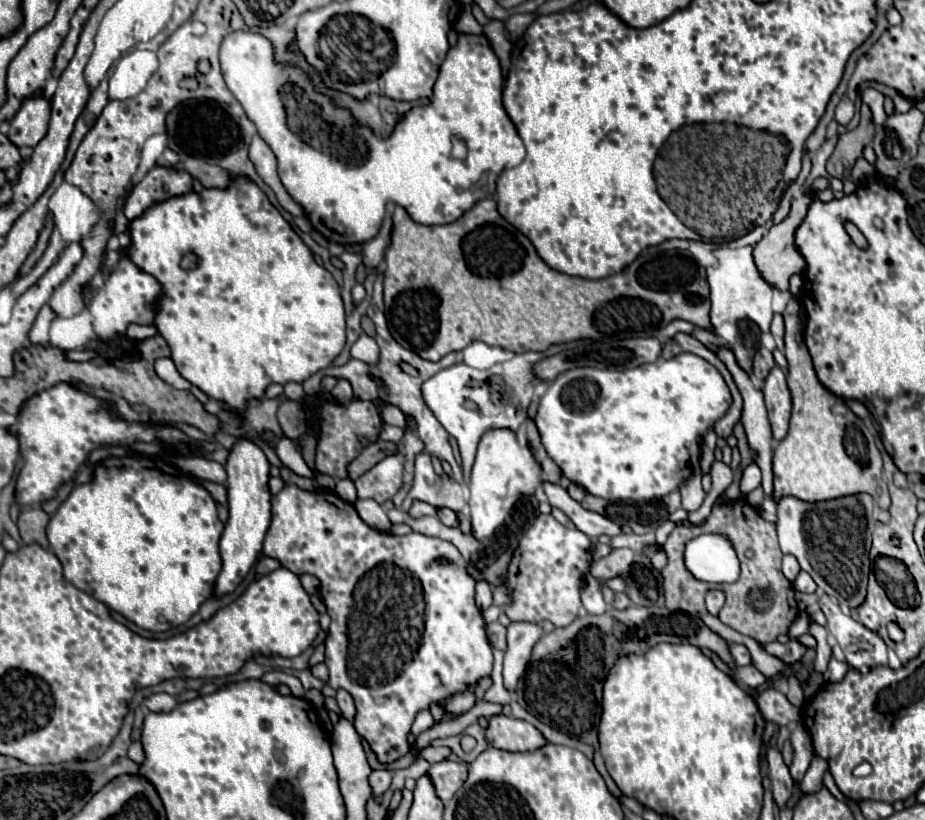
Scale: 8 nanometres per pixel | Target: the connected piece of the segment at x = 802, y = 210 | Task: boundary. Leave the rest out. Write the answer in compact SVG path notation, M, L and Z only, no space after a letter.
M825 177L815 179L815 183L813 183L799 199L793 201L789 217L787 217L783 223L773 225L773 227L769 229L769 233L767 233L767 235L755 245L755 249L753 249L755 265L757 265L757 269L763 273L763 279L769 281L769 283L773 283L773 285L779 287L781 291L787 291L787 289L789 289L789 277L791 277L791 275L795 275L795 273L797 273L797 275L803 275L803 273L805 273L807 263L805 263L803 255L799 253L799 249L795 247L795 231L797 231L797 227L801 225L801 221L805 219L813 195L819 193L819 191L823 191L823 189L827 189L827 187L829 187L829 179L825 179Z

